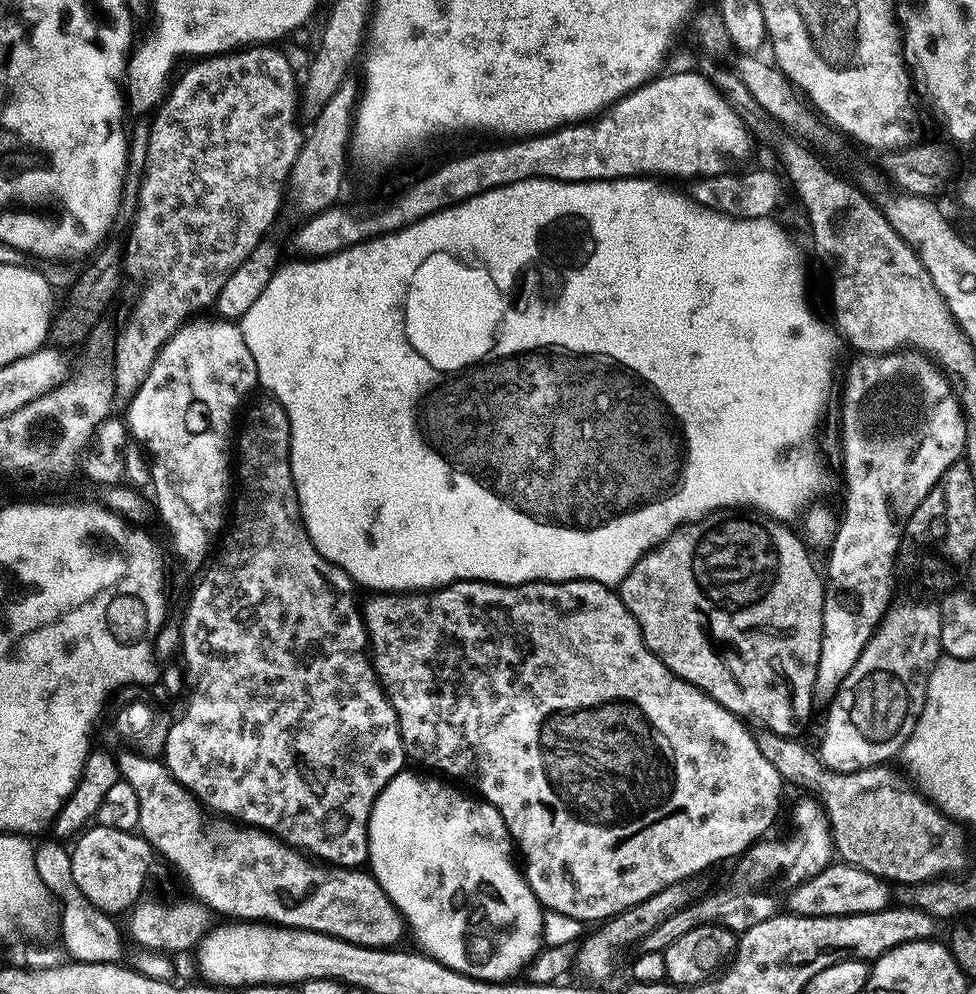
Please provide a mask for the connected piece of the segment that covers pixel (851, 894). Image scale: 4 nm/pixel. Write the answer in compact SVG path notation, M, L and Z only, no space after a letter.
M833 862L822 874L814 874L806 882L787 893L786 901L797 916L853 916L863 912L877 912L889 907L889 881L870 874L853 864Z

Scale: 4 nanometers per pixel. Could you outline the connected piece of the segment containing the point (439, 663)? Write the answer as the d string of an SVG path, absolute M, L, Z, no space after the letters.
M455 580L452 584L446 584L431 590L409 590L406 592L378 592L369 595L369 600L362 604L362 617L364 619L364 629L368 632L368 648L370 649L370 659L372 669L376 671L376 679L380 682L380 687L388 696L390 706L394 708L394 714L398 718L400 727L400 737L404 743L404 751L409 761L417 760L420 764L425 764L428 769L436 774L443 774L453 781L461 782L465 780L468 784L473 784L479 793L488 803L494 805L498 814L502 814L502 822L506 822L508 835L518 852L524 855L523 874L528 885L532 888L532 893L538 897L541 905L547 911L558 914L569 915L570 918L583 922L596 920L603 922L618 915L622 910L650 898L650 894L658 894L666 886L670 886L679 880L688 880L692 876L699 876L707 873L707 868L711 864L716 864L719 860L731 861L739 858L757 843L765 835L764 832L776 820L776 815L780 812L780 788L782 781L778 770L762 758L762 750L758 750L755 735L750 731L741 717L736 716L730 710L726 710L714 698L710 698L701 688L695 688L690 682L678 678L672 671L657 658L646 646L642 638L642 630L638 622L626 610L626 606L620 601L619 595L609 585L599 584L593 580L531 580L528 584L491 584L488 580Z

